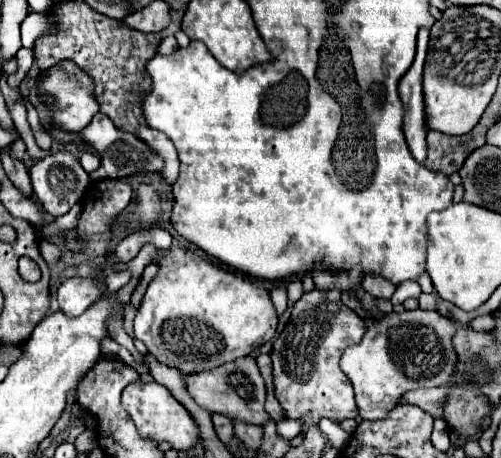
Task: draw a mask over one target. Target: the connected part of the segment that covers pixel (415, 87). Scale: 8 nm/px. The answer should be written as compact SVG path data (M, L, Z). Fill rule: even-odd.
M420 29L414 63L398 83L398 93L404 105L402 131L412 157L422 165L426 163L426 133L428 133L424 119L424 97L422 97L422 67L426 49L428 49L428 29Z

